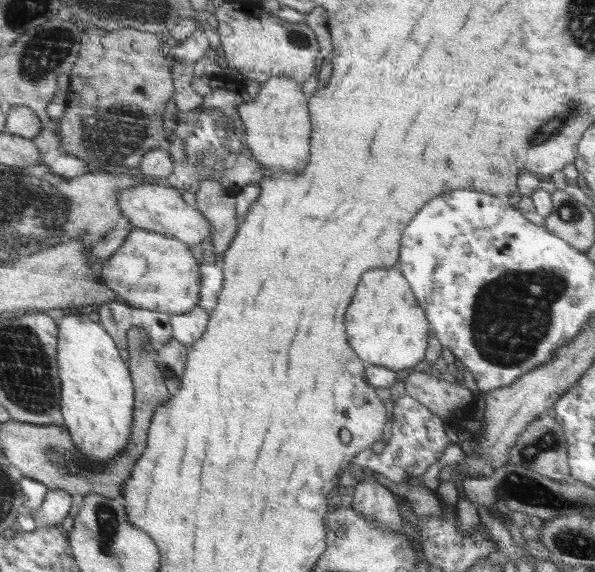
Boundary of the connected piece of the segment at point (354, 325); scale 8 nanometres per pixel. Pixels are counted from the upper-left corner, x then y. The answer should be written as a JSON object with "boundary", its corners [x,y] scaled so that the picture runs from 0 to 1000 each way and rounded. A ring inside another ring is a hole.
{"boundary":[[[666,465],[617,474],[610,495],[603,495],[603,516],[583,544],[583,586],[597,621],[624,640],[642,640],[664,649],[694,643],[714,621],[721,603],[723,565],[689,503],[682,483]]]}

